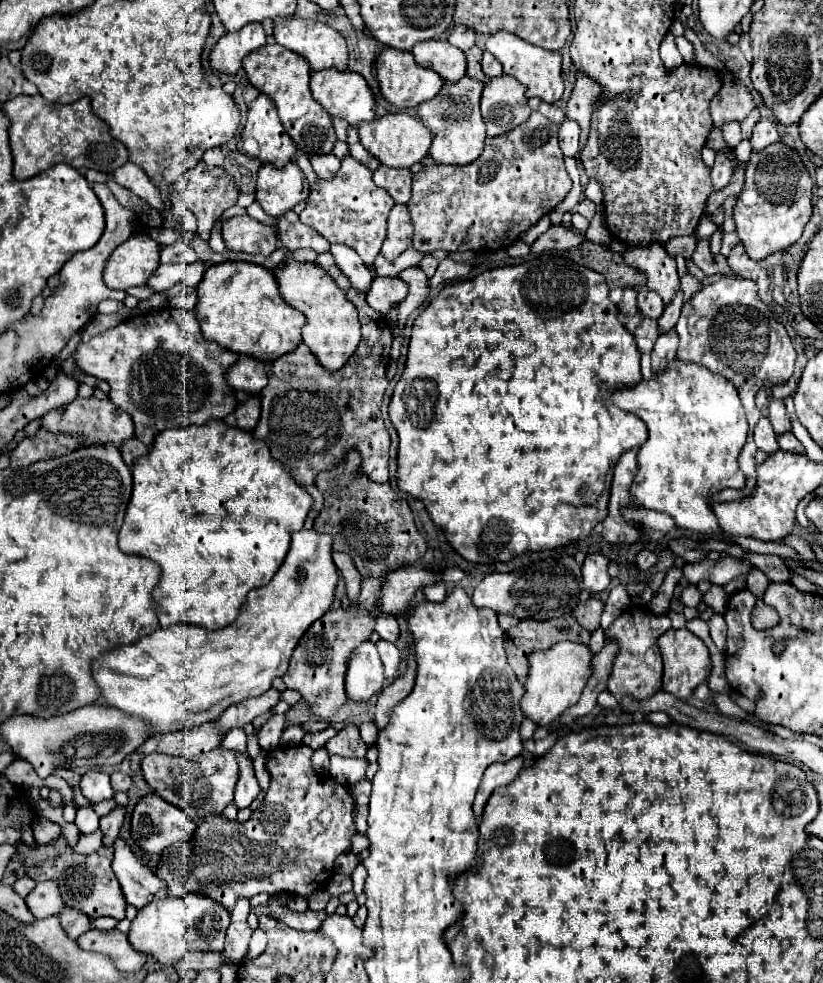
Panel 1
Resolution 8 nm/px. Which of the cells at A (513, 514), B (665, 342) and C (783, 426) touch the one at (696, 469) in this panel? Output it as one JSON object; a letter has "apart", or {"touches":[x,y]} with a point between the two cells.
{"A":{"touches":[631,413]},"B":{"touches":[666,365]},"C":"apart"}

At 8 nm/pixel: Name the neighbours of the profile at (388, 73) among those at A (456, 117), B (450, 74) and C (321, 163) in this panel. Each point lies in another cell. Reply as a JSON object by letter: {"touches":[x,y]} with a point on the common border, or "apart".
{"A":{"touches":[432,97]},"B":{"touches":[427,67]},"C":"apart"}

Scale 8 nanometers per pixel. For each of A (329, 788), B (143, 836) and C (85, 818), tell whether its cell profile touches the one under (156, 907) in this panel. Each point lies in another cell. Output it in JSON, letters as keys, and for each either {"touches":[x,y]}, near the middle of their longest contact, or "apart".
{"A":{"touches":[201,893]},"B":"apart","C":"apart"}

